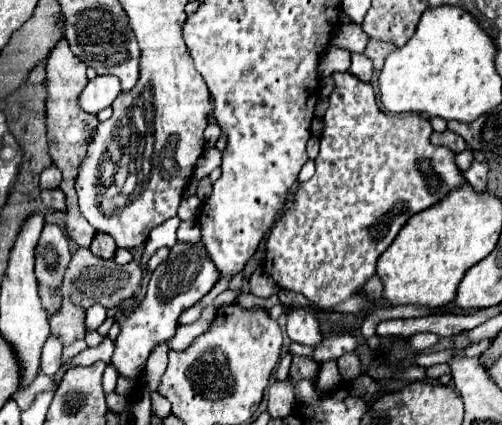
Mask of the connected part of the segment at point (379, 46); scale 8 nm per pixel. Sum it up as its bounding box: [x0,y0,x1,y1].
[365,40,397,70]

